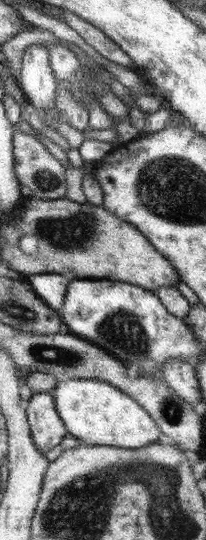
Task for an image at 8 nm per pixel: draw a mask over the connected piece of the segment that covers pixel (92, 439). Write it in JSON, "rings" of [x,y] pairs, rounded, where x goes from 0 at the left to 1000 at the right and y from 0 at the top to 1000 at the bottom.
{"rings":[[[427,702],[291,704],[272,724],[248,730],[267,743],[272,761],[282,761],[311,783],[325,802],[417,822],[573,830],[689,830],[689,826],[728,826],[748,819],[796,815],[786,794],[757,785],[757,778],[714,763],[714,757],[699,757],[694,750],[650,741],[650,737],[587,726],[583,720],[519,711],[515,706]]]}

